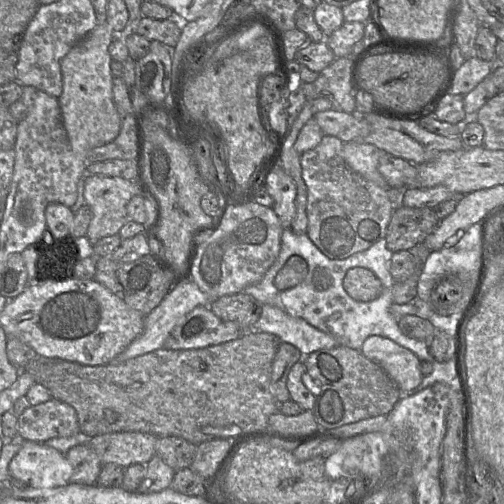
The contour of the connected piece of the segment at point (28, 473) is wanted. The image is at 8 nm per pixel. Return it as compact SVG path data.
M21 441L17 454L9 463L11 478L34 488L54 488L69 483L73 468L66 455L34 441Z

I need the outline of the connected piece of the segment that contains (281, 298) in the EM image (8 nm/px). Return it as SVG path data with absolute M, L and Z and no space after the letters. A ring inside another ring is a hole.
M283 229L281 248L276 261L268 269L261 281L246 287L243 292L240 293L254 297L261 304L275 306L293 317L304 319L318 330L334 336L338 340L338 345L344 345L361 351L363 342L367 337L378 335L388 338L410 350L416 355L420 362L427 361L432 364L434 358L429 353L426 342L410 338L403 334L397 324L397 319L390 312L390 307L394 303L391 289L395 281L390 273L390 260L393 253L394 252L387 248L386 240L383 238L368 249L355 253L345 259L330 259L312 243L307 234L297 235L293 233L292 229ZM354 268L368 269L379 277L384 289L378 298L373 301L358 303L350 298L344 291L342 279L348 270Z

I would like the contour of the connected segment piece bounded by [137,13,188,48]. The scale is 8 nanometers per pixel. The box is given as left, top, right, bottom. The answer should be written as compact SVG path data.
M175 13L164 20L143 16L138 24L137 33L149 40L157 40L170 48L175 48L183 30L183 22L188 21L184 21Z

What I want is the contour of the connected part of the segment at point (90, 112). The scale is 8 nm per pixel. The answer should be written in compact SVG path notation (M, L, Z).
M108 23L98 24L60 60L63 91L58 101L62 121L73 151L85 161L90 150L112 142L121 130L113 101L112 58L108 51L114 39L115 33Z

